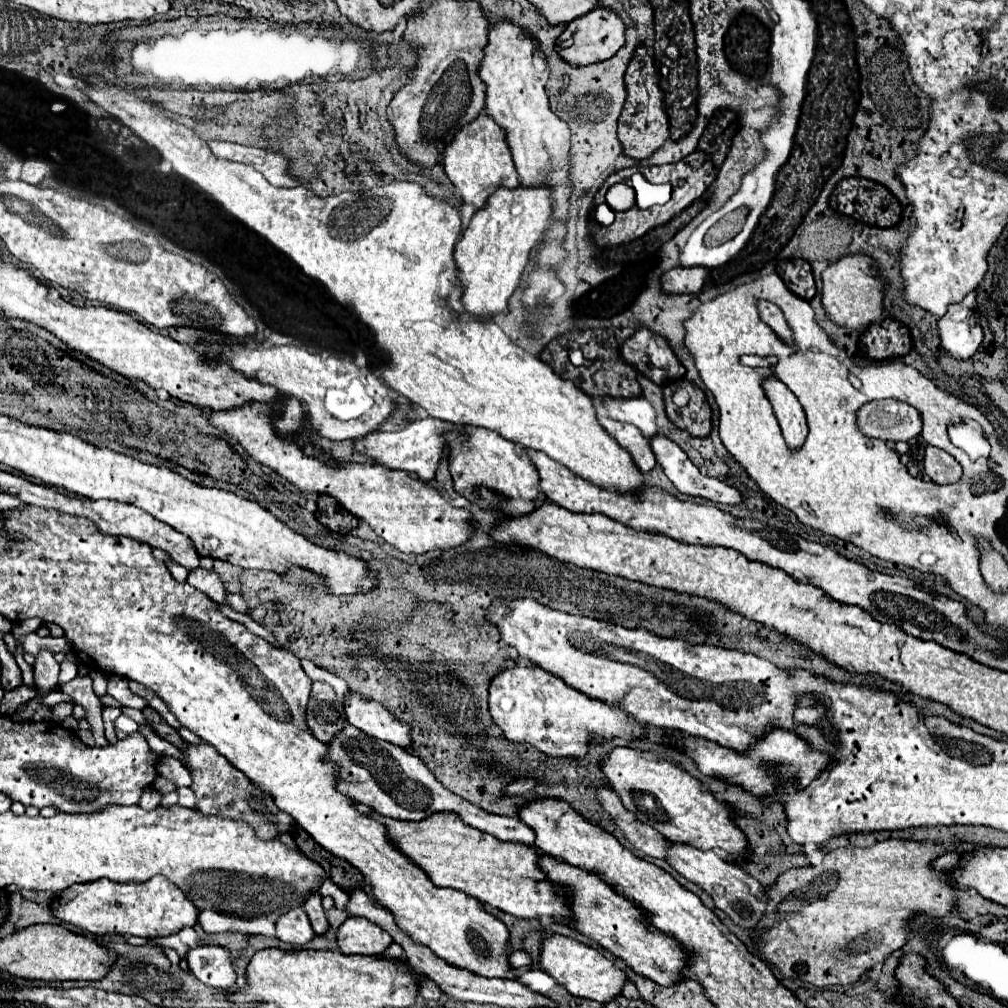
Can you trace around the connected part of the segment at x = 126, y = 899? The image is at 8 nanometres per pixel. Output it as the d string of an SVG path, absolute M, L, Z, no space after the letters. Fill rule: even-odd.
M153 877L145 883L115 883L109 879L99 879L91 883L79 883L67 887L51 901L51 913L67 925L95 935L121 933L139 937L165 937L179 933L183 927L193 927L197 923L199 909L181 893L179 887L171 885L165 877Z

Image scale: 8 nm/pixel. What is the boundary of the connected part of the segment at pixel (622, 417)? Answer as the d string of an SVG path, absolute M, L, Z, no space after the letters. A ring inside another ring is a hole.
M605 395L603 399L599 399L599 405L603 409L607 409L607 415L611 419L631 423L637 429L641 429L641 433L647 439L651 439L659 431L659 427L655 423L655 411L653 411L651 403L647 403L645 397L611 399L611 395Z

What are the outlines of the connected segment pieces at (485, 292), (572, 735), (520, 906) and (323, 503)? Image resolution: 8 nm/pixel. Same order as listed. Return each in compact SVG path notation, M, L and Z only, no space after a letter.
M545 185L531 189L517 187L513 191L499 189L489 197L487 205L473 215L453 253L457 279L463 291L461 305L467 313L477 319L491 319L507 309L507 301L519 287L521 273L529 263L529 253L547 227L551 203L553 199Z
M511 665L495 675L489 683L489 713L509 741L537 747L551 757L583 757L591 735L601 739L621 737L625 741L637 737L647 737L657 743L665 741L659 729L643 727L621 709L589 699L585 693L571 689L563 679L543 671L537 665Z
M369 813L371 819L385 825L389 843L401 851L411 863L421 867L437 887L459 889L481 903L489 903L515 917L567 917L567 901L557 897L553 885L545 879L545 873L537 867L539 853L531 845L505 843L477 831L463 823L457 815L435 813L421 821L401 821Z
M319 495L317 499L317 513L315 517L333 533L341 533L341 535L349 535L353 527L357 527L357 519L347 513L333 497L327 495Z

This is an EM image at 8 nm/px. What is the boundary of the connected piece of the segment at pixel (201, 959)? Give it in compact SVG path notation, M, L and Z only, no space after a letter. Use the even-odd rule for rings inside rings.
M217 945L193 947L187 955L187 961L193 975L207 987L231 989L235 985L237 975L233 969L233 959L225 947Z

